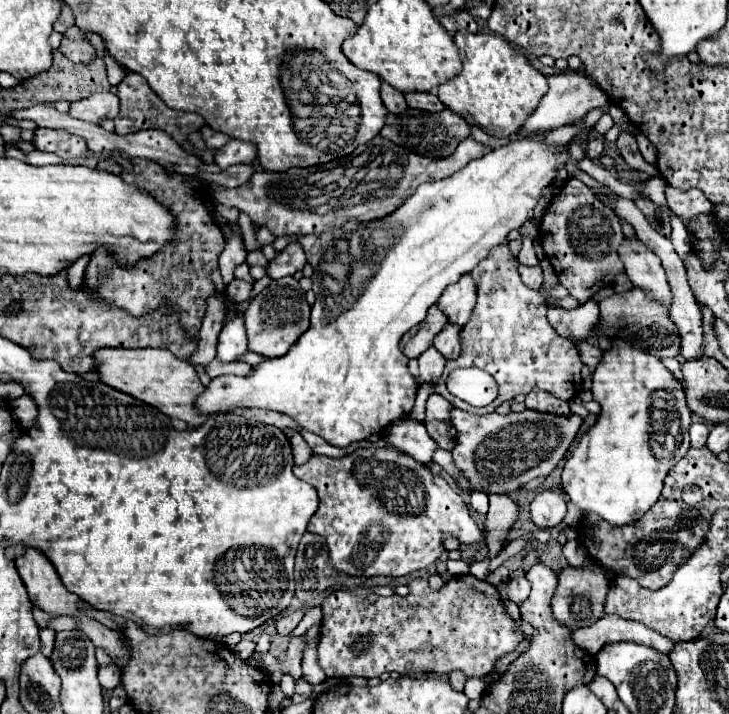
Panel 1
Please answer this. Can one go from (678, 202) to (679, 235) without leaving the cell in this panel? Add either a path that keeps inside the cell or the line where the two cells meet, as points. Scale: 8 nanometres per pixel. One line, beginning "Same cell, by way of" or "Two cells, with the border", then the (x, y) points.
Two cells, with the border (670, 211), (673, 211), (681, 219), (681, 222), (683, 222), (683, 224), (687, 228)

